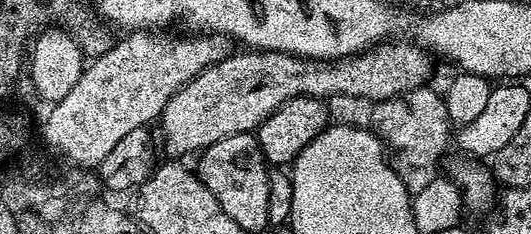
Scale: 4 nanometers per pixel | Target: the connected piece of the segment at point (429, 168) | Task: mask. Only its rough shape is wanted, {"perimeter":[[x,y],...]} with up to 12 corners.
{"perimeter":[[423,85],[372,103],[373,133],[410,196],[438,178],[451,123]]}

